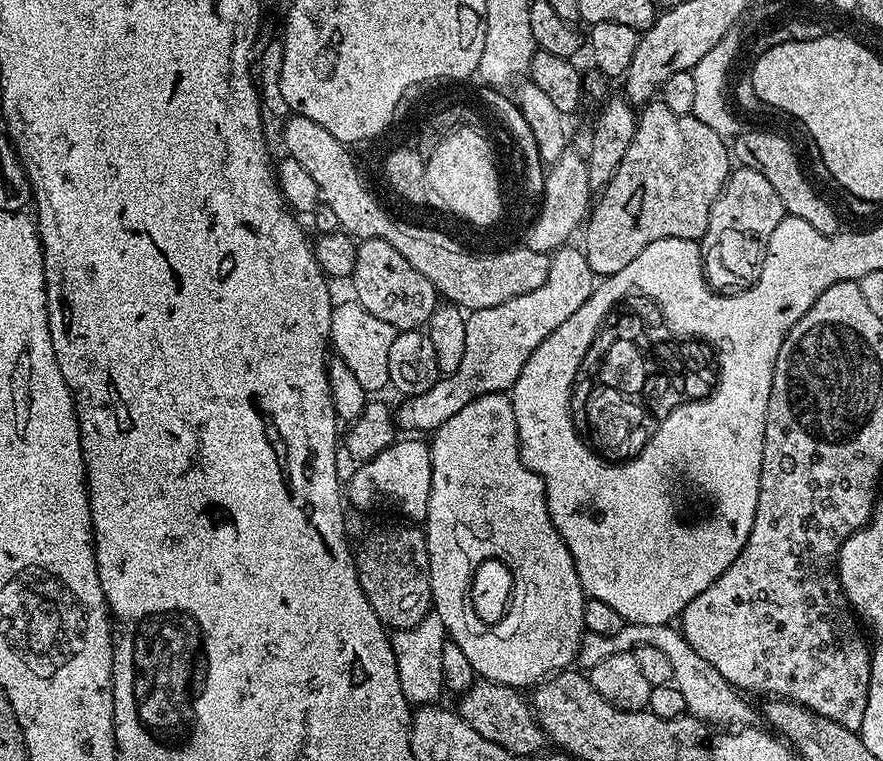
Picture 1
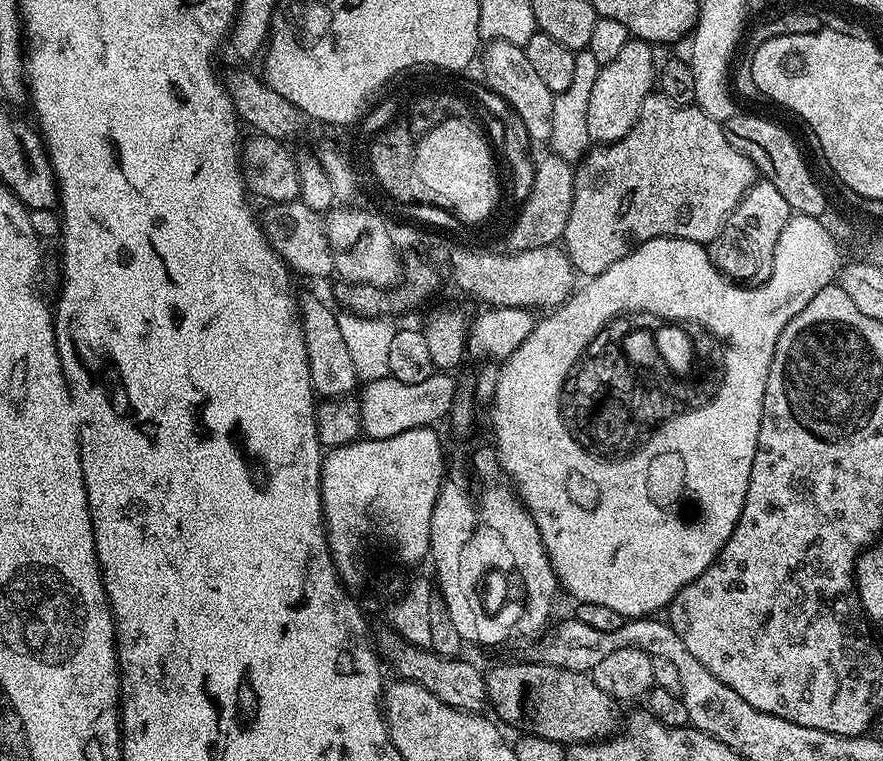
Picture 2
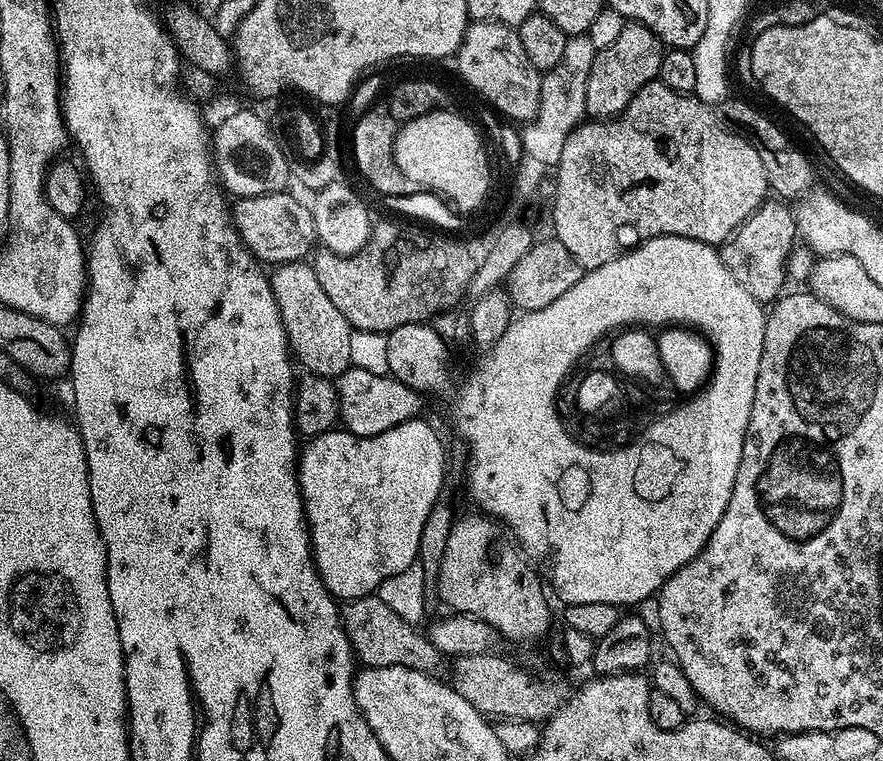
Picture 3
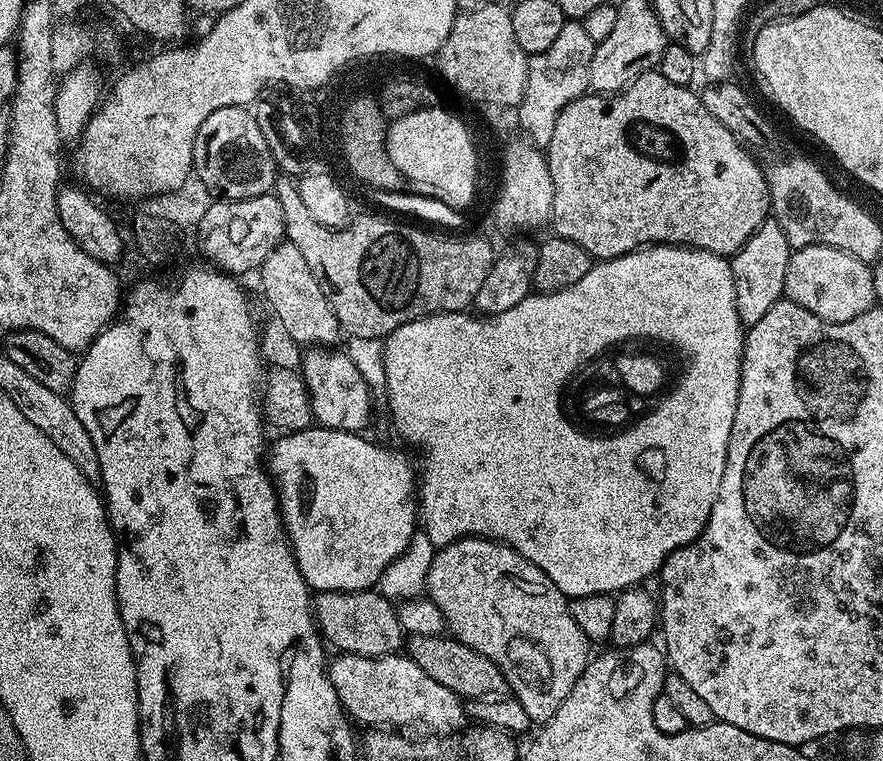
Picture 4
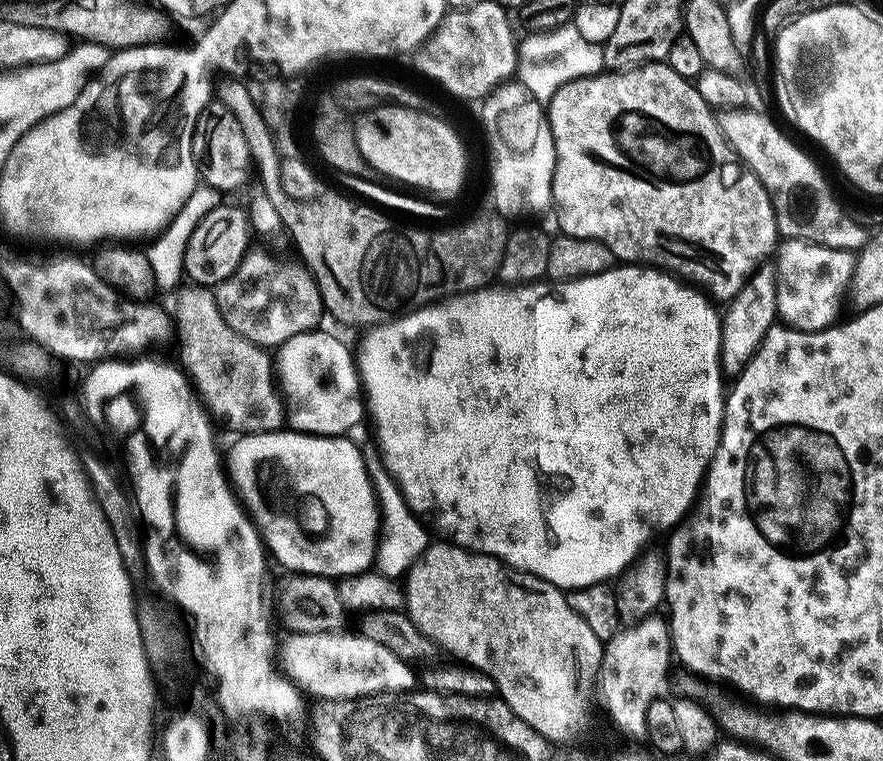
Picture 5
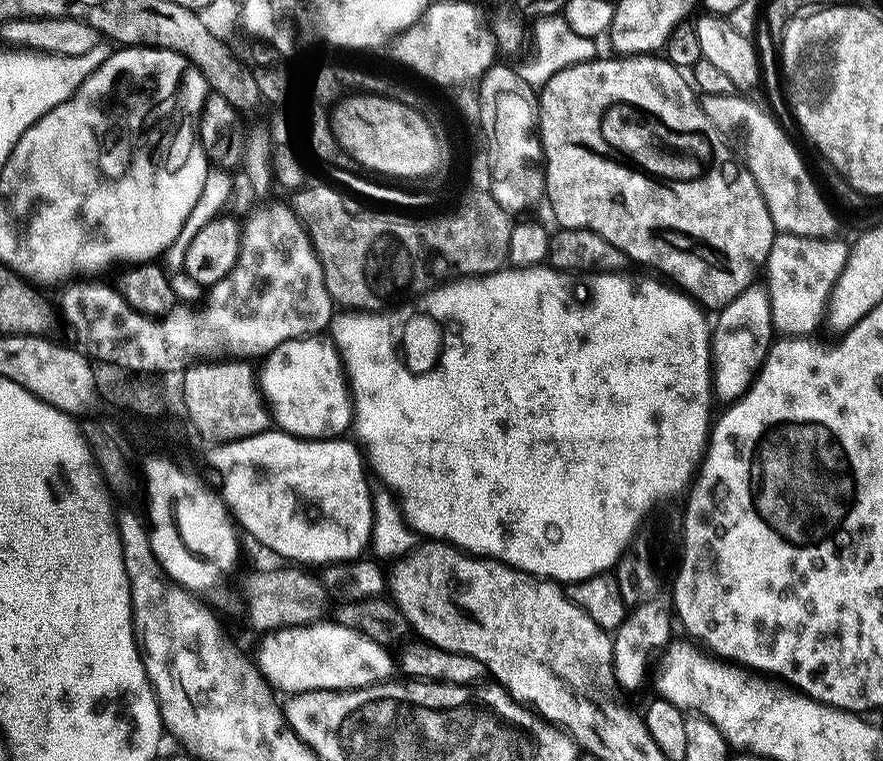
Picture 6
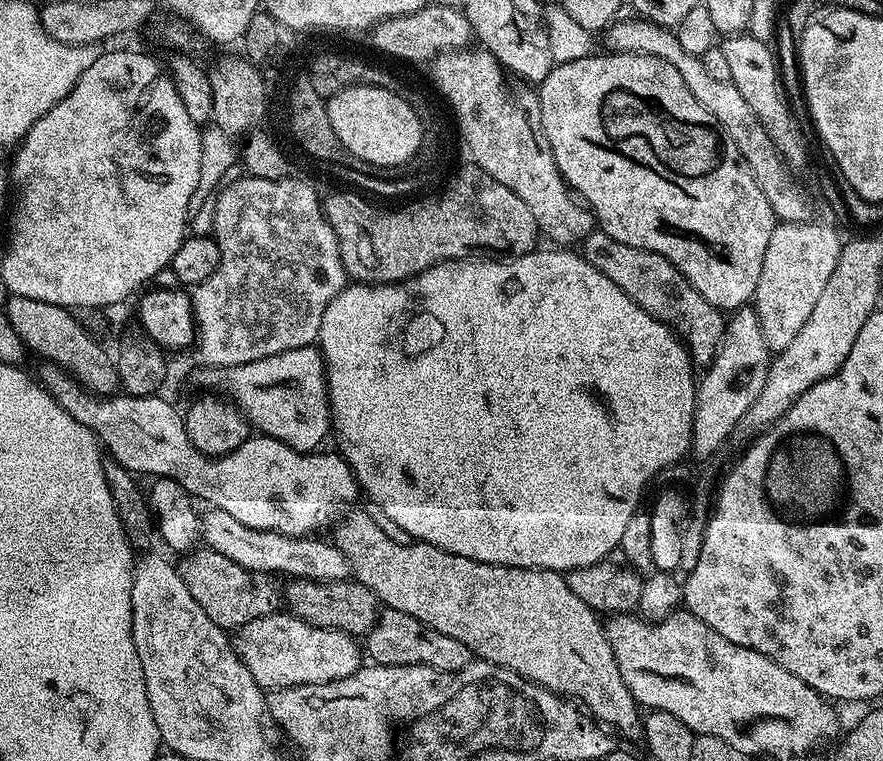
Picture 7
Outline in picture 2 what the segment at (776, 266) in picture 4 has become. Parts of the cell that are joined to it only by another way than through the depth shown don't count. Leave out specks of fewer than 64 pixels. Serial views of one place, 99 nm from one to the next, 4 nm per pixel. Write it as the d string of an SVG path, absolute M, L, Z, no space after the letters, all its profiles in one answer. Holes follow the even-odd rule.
M763 178L757 179L752 189L738 202L736 209L728 215L728 220L722 226L720 233L713 238L711 244L707 245L708 254L712 257L713 264L729 281L741 286L766 283L774 270L774 246L778 242L778 238L783 236L786 222L792 215L794 213L790 202L786 202L786 198L782 198L782 193L775 188L774 182Z

